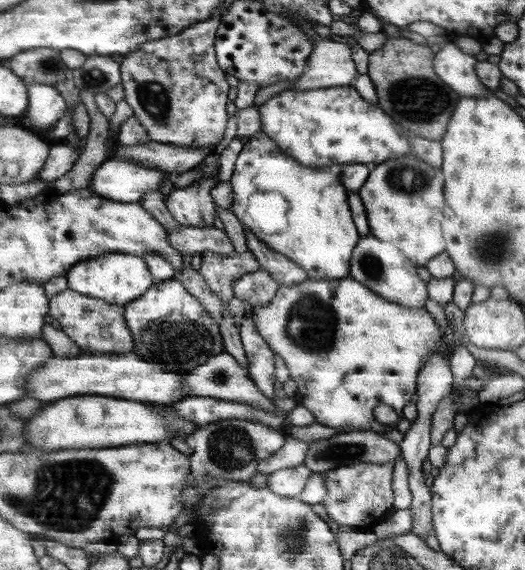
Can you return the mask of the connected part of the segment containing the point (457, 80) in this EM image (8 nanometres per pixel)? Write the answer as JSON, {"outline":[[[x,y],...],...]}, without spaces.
{"outline":[[[450,40],[438,51],[434,70],[441,81],[461,95],[461,98],[480,98],[488,96],[490,91],[477,76],[476,65],[476,57],[466,54]]]}

